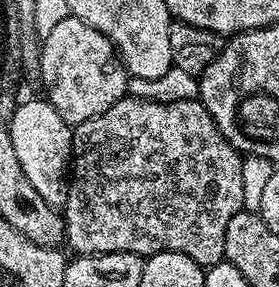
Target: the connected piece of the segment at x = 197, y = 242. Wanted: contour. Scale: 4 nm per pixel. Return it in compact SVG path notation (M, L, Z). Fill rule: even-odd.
M122 97L106 112L98 116L90 116L90 120L75 123L72 131L72 154L70 161L70 181L68 182L68 199L62 207L64 215L64 237L66 246L81 254L109 254L110 252L130 252L147 256L158 252L182 252L190 256L202 267L217 266L225 261L224 237L230 219L244 209L242 168L244 158L240 151L234 149L222 136L220 129L214 124L210 112L198 100L195 102L151 102L141 98Z

